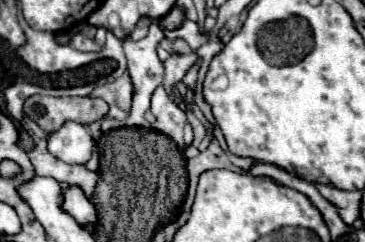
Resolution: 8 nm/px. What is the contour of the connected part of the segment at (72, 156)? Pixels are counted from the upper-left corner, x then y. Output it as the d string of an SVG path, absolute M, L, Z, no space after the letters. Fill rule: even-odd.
M66 122L48 138L48 152L62 162L86 164L92 156L94 140L84 124Z

